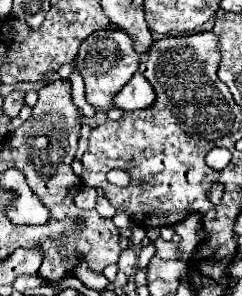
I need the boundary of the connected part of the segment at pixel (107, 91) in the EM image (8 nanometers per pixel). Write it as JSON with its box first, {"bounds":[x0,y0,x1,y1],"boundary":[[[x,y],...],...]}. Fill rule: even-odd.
{"bounds":[76,29,140,111],"boundary":[[[104,29],[104,31],[96,31],[96,35],[90,35],[80,45],[76,61],[78,61],[78,69],[84,77],[86,101],[94,109],[106,111],[106,109],[114,107],[114,97],[136,73],[136,69],[140,65],[140,55],[136,53],[134,41],[128,33],[124,33],[120,29]]]}

